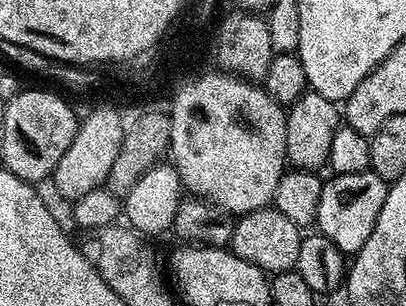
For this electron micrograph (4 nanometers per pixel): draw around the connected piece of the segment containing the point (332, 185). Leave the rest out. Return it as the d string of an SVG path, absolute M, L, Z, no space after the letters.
M366 172L358 175L336 175L324 181L322 195L316 212L316 225L319 232L328 237L345 255L355 255L370 239L374 227L378 223L378 215L382 211L382 203L386 203L388 185L377 173Z

